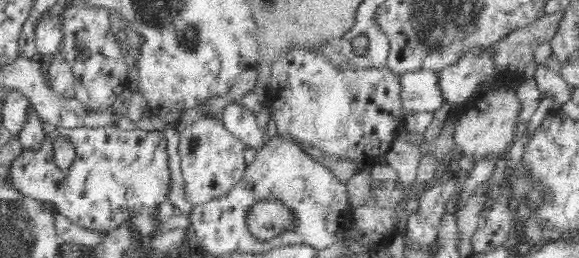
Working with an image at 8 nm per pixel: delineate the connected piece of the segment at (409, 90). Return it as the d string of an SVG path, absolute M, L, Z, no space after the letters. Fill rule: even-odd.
M422 68L410 70L402 77L402 96L406 110L440 111L447 105L446 99L442 98L440 71Z

